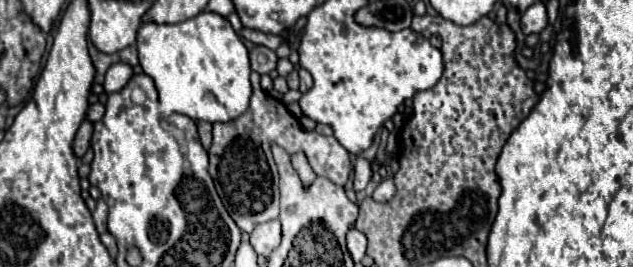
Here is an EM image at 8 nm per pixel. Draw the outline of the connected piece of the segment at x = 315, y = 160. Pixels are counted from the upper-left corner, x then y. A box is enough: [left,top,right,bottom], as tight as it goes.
[208,73,350,233]

